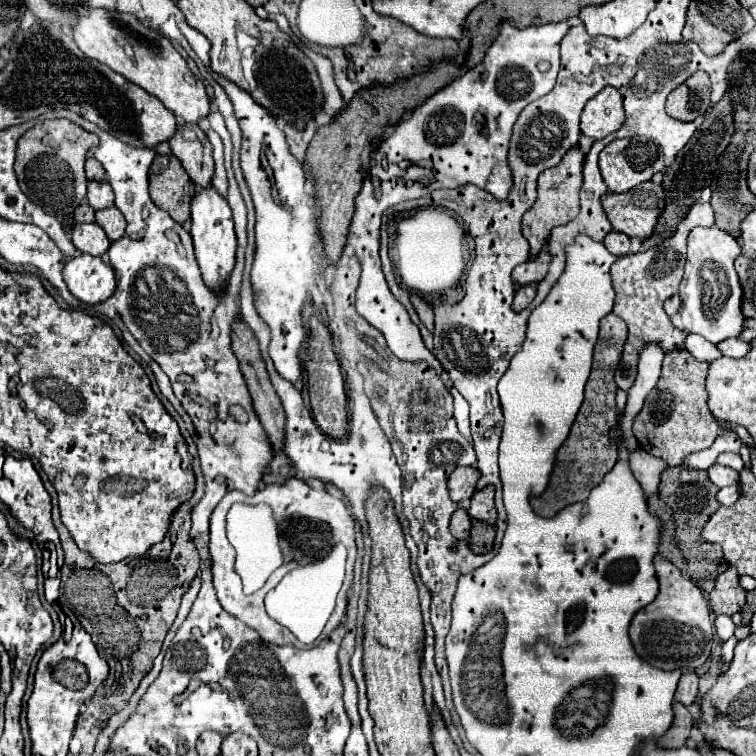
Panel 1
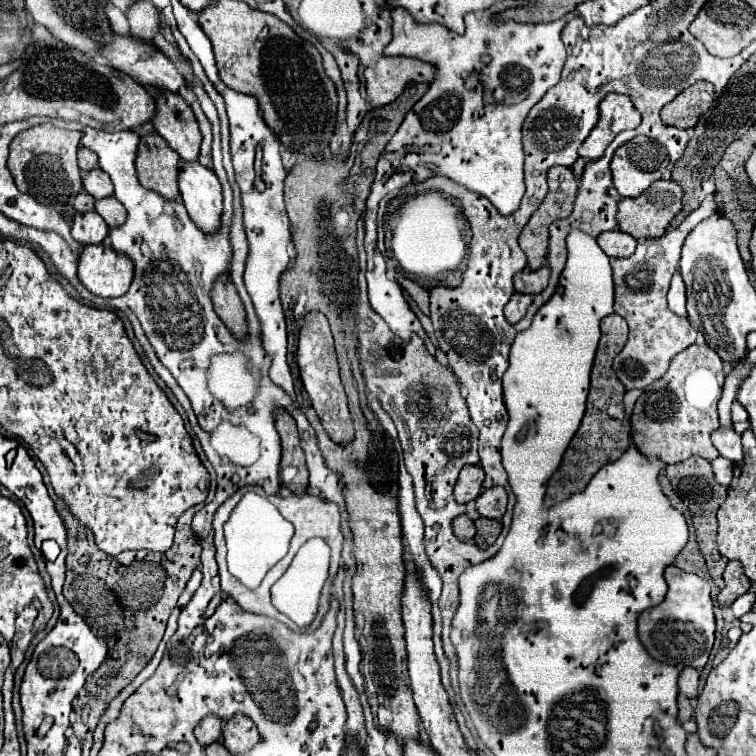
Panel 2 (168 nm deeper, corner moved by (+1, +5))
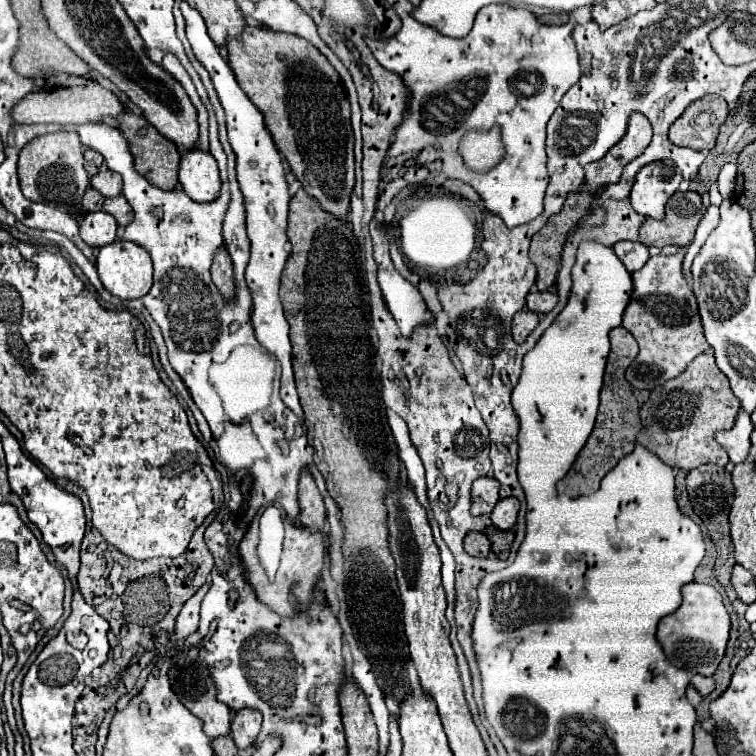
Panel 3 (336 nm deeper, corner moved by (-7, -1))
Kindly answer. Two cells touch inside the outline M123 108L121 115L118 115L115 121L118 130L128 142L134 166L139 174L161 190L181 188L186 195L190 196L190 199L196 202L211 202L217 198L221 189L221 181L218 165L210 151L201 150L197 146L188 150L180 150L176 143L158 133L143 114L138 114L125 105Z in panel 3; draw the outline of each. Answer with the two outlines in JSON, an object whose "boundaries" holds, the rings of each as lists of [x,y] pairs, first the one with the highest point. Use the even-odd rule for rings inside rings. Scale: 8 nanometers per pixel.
{"boundaries":[[[[123,105],[124,110],[115,120],[118,130],[126,138],[128,147],[133,156],[134,166],[139,174],[144,176],[150,184],[160,188],[161,190],[175,190],[180,188],[178,182],[178,169],[181,153],[176,143],[163,137],[156,128],[153,128],[143,114],[138,114],[134,110],[130,110],[128,106]]],[[[197,146],[180,150],[178,169],[180,188],[196,202],[211,202],[221,189],[219,169],[210,151]]]]}

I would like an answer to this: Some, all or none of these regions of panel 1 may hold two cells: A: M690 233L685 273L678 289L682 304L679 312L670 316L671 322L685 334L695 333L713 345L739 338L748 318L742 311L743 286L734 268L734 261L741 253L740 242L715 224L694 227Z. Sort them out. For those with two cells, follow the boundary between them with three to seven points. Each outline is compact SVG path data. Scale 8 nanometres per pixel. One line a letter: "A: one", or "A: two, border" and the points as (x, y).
A: one

